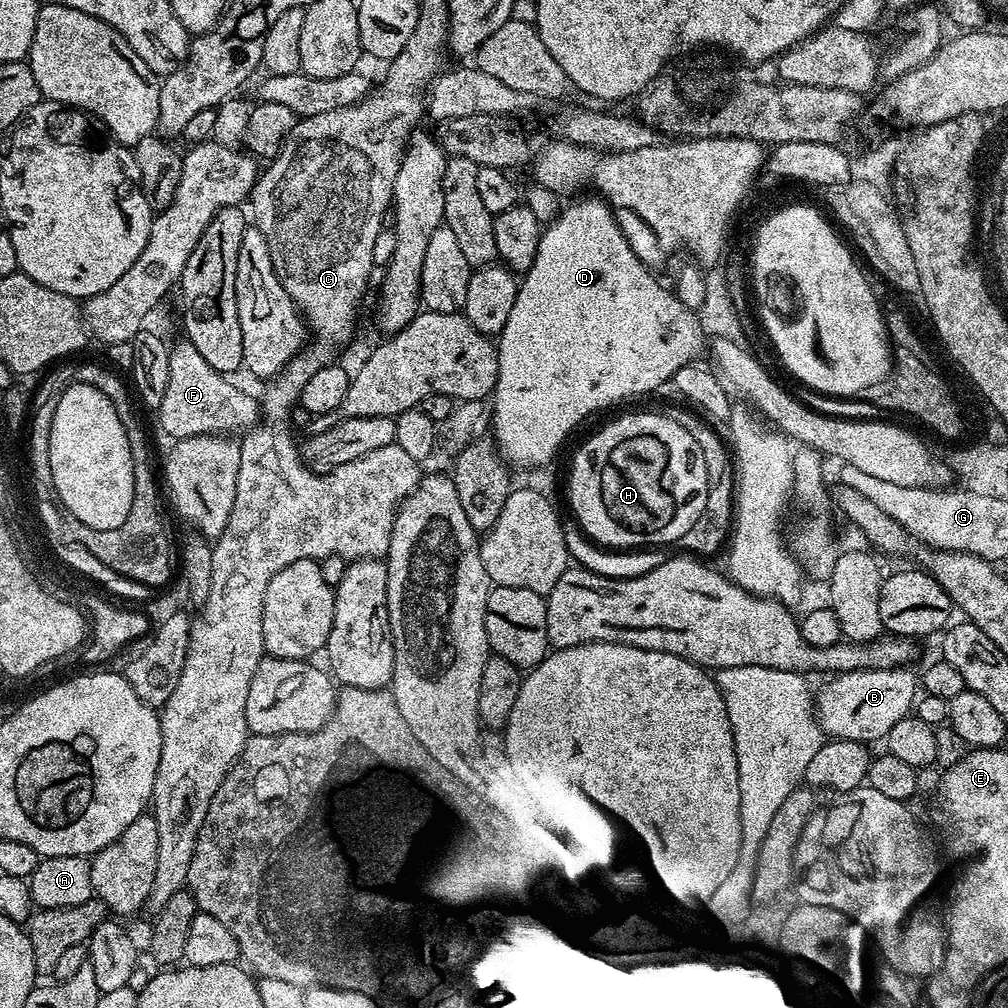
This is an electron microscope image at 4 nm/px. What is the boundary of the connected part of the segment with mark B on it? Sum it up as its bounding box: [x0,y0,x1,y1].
[814,666,918,742]

